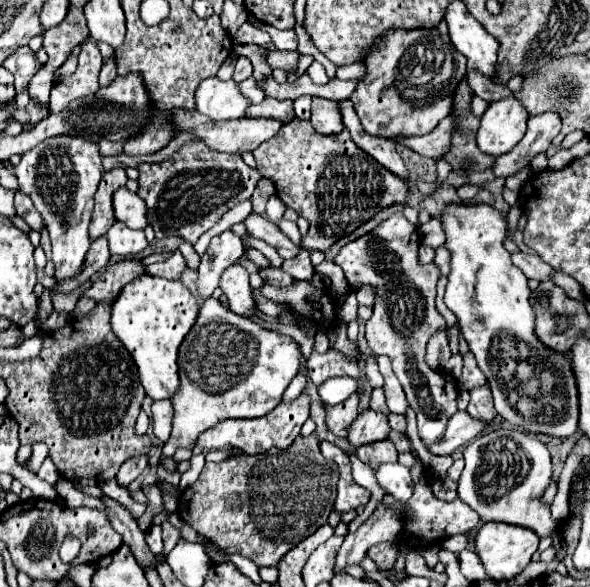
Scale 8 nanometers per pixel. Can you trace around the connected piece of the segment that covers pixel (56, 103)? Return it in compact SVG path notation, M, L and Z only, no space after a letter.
M87 38L81 44L79 66L73 76L63 82L57 82L51 88L51 112L61 112L69 102L89 96L99 90L99 70L103 66L103 56L93 38Z

